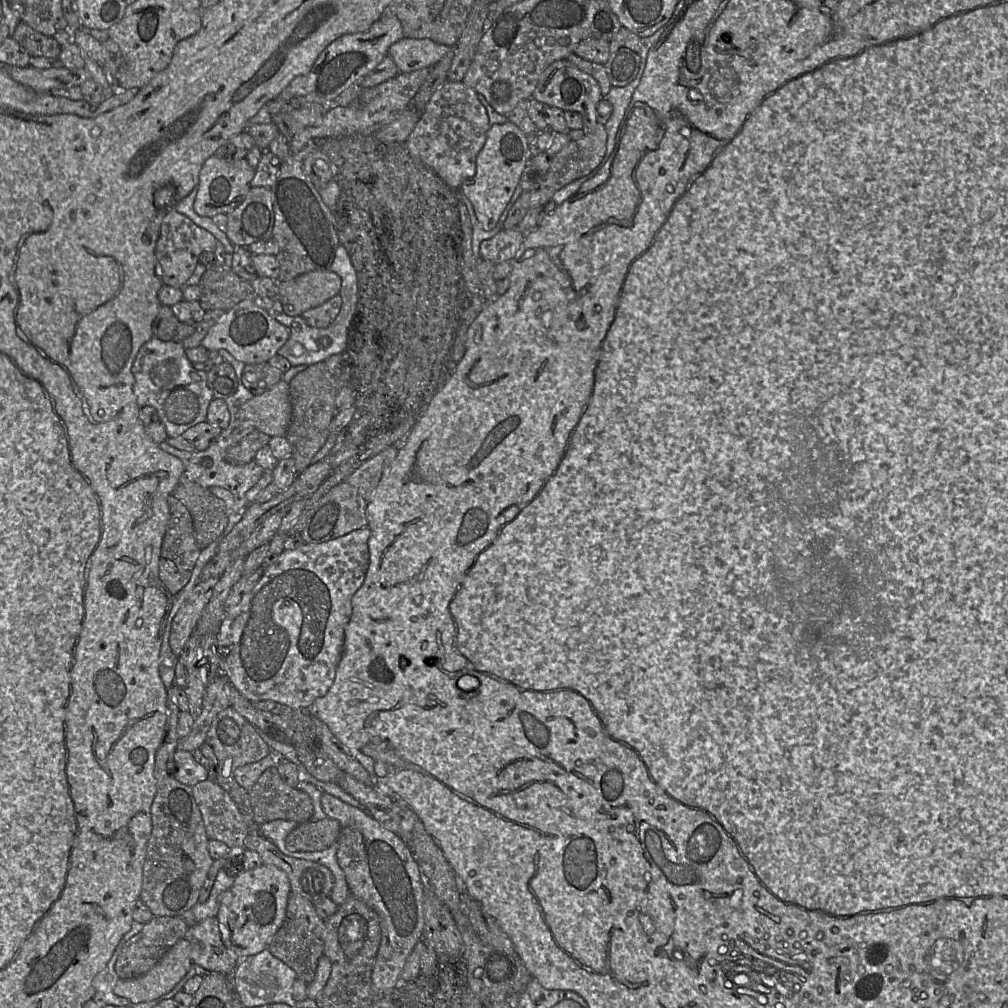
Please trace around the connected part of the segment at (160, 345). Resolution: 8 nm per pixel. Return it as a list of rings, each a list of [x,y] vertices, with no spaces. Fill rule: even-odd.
[[[153,336],[139,349],[133,362],[132,372],[138,406],[155,408],[168,437],[180,436],[187,429],[207,421],[208,407],[214,399],[208,385],[208,374],[193,366],[182,342],[162,341]]]

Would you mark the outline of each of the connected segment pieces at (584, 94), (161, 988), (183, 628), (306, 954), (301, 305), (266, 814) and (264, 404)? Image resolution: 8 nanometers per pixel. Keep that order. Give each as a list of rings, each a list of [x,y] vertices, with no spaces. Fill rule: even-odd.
[[[562,59],[550,64],[542,73],[532,98],[548,106],[558,107],[563,111],[578,112],[583,119],[583,132],[587,134],[597,124],[597,105],[603,96],[599,83],[590,74]]]
[[[183,938],[147,973],[135,979],[119,979],[113,991],[133,1004],[155,1000],[169,993],[189,972],[192,964],[191,945]]]
[[[220,577],[199,580],[172,621],[170,647],[179,656],[196,630],[197,623],[209,603]]]
[[[290,893],[284,921],[267,949],[292,968],[297,978],[309,984],[315,978],[319,959],[324,955],[325,930],[325,921],[316,913],[314,903],[299,894]]]
[[[330,269],[315,270],[278,282],[278,296],[284,312],[299,316],[340,293],[341,277]]]
[[[277,767],[267,768],[248,793],[257,825],[274,820],[302,824],[310,821],[313,815],[311,798],[302,790],[286,784]]]
[[[281,379],[269,390],[243,403],[240,411],[242,418],[270,437],[286,436],[291,420],[289,383]]]

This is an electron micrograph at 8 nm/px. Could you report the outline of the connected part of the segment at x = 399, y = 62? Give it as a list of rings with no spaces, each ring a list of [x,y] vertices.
[[[402,38],[389,47],[387,56],[393,59],[400,73],[410,73],[432,67],[450,48],[428,38]]]

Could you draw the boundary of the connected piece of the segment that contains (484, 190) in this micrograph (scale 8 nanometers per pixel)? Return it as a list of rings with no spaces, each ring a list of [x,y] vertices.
[[[511,121],[490,126],[485,143],[476,158],[474,176],[464,180],[459,187],[465,197],[470,200],[483,230],[491,230],[496,226],[516,186],[520,183],[521,175],[529,159],[526,134],[519,127]]]

